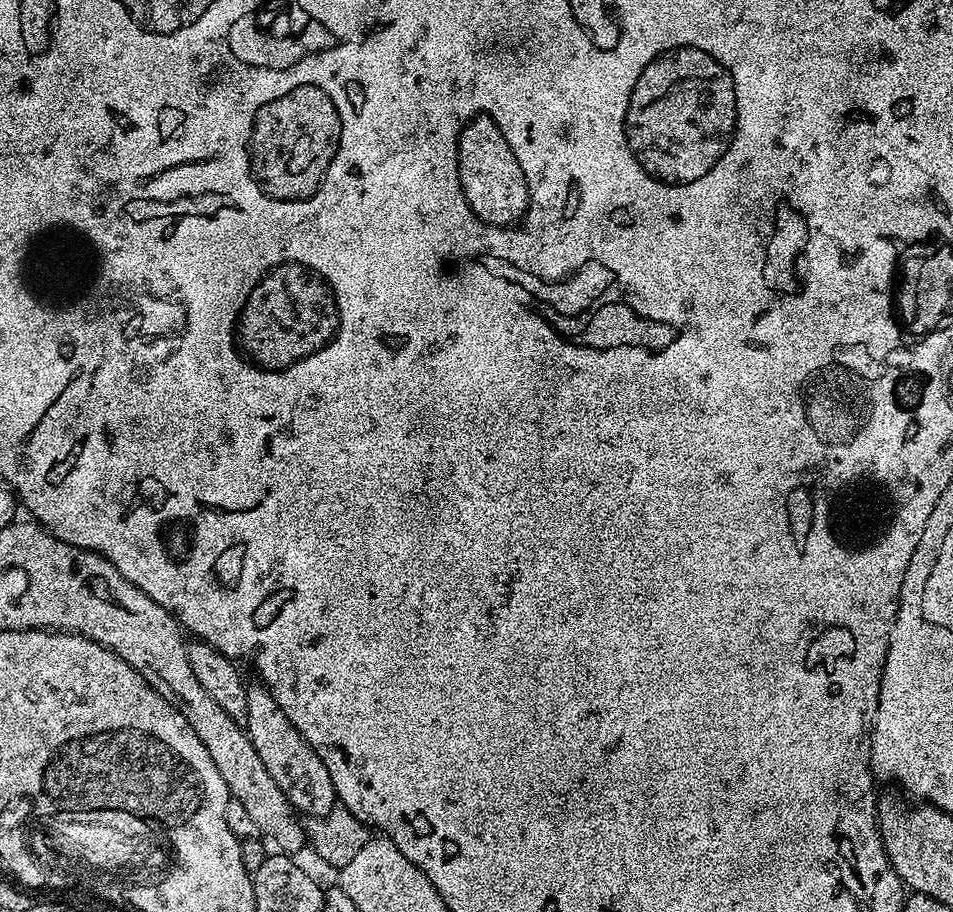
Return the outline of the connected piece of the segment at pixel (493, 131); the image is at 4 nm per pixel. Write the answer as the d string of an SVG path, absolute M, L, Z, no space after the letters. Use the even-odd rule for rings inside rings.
M481 114L464 125L456 140L456 165L466 202L478 219L485 224L512 226L523 217L528 208L528 183L514 150L491 118Z

